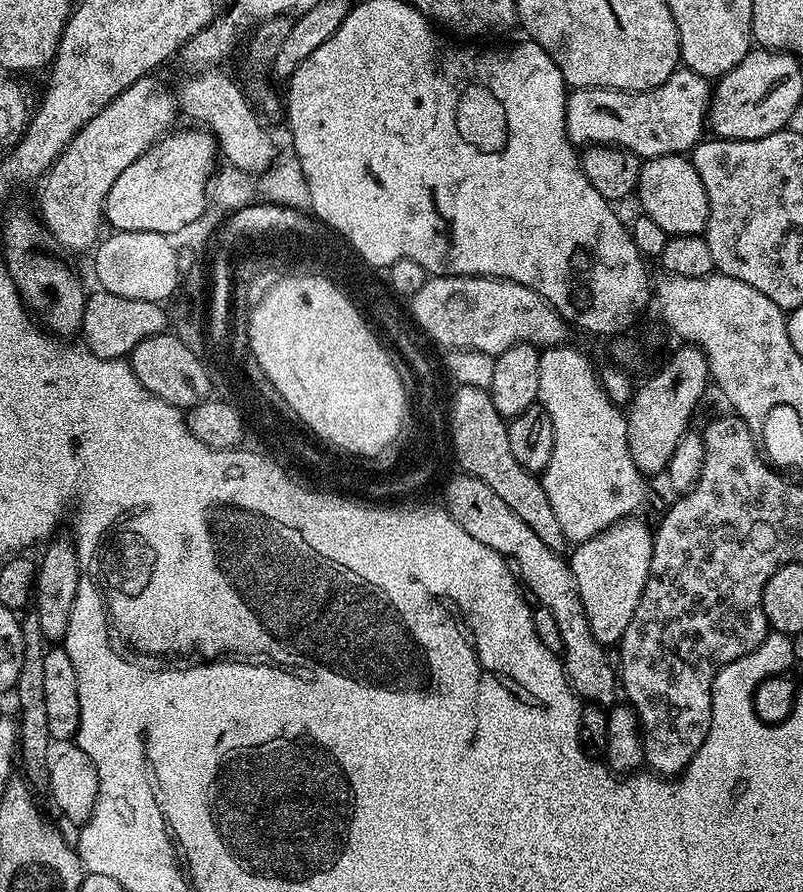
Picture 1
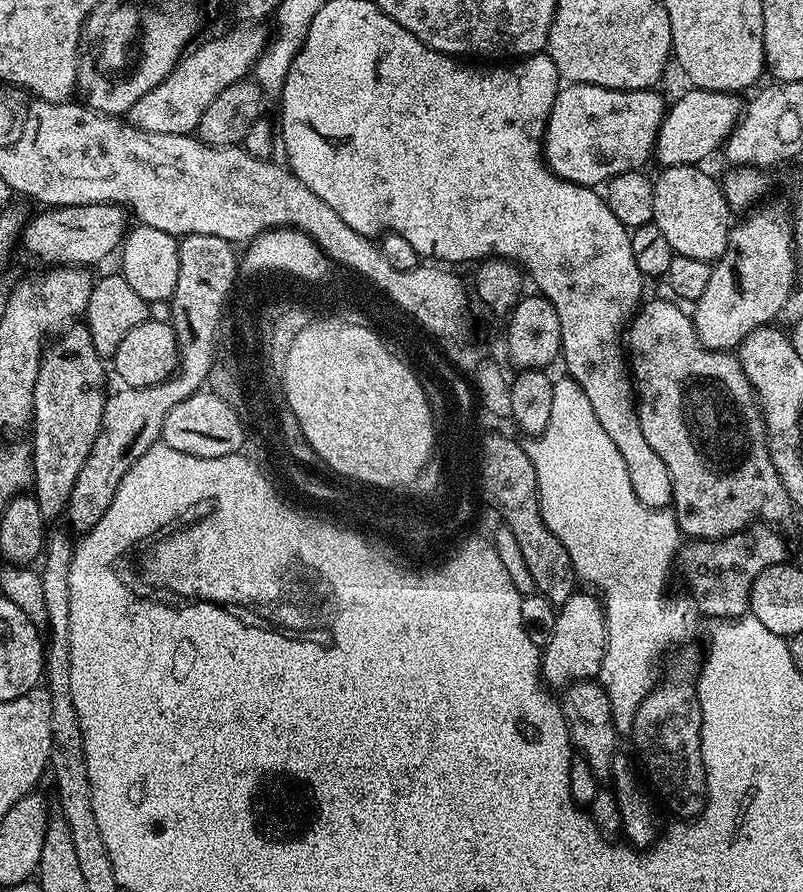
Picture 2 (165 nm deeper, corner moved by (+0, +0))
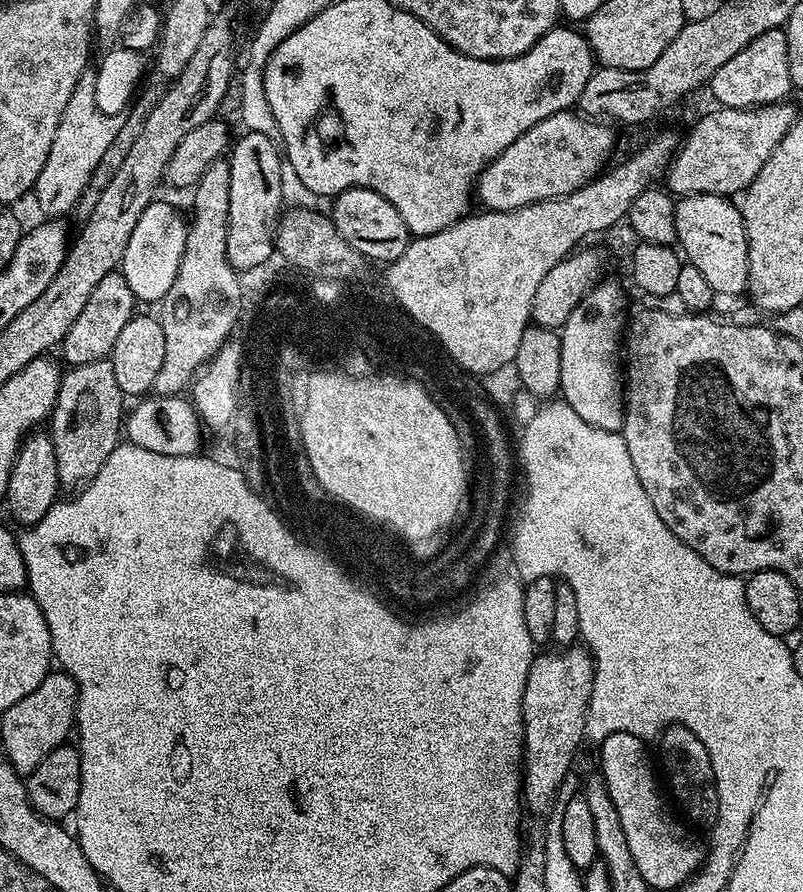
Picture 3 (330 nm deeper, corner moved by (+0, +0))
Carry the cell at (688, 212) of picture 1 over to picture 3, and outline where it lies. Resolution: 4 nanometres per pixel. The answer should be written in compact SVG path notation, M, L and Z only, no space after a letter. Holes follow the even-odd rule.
M694 194L676 200L676 244L687 263L698 266L721 297L736 296L748 287L748 239L739 207L726 196Z

